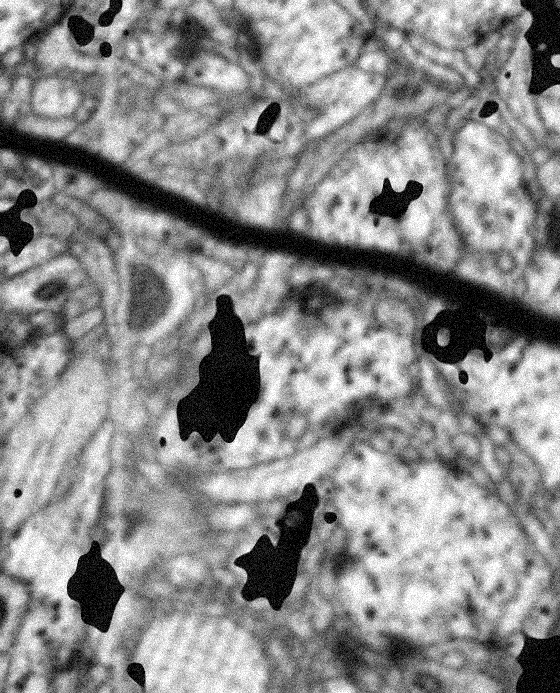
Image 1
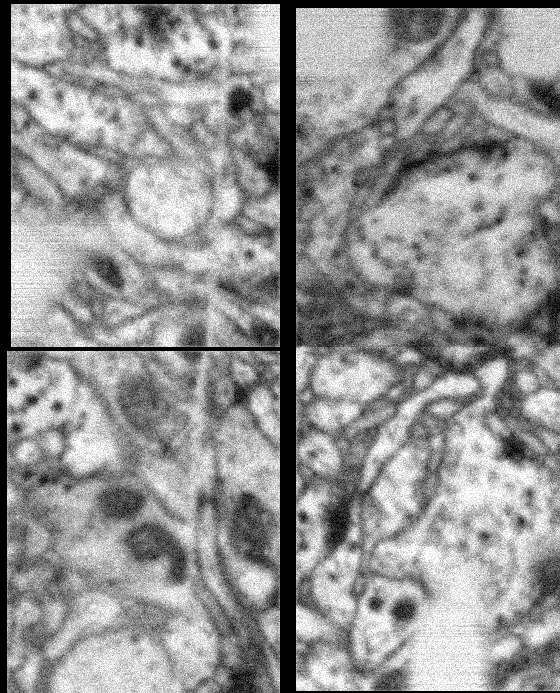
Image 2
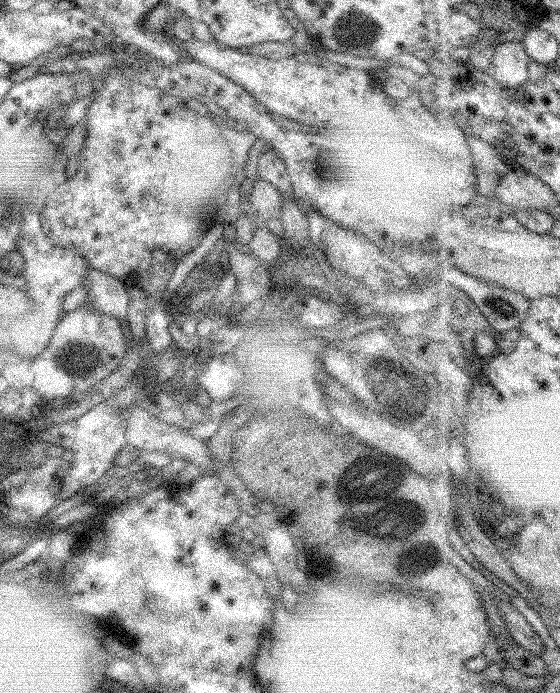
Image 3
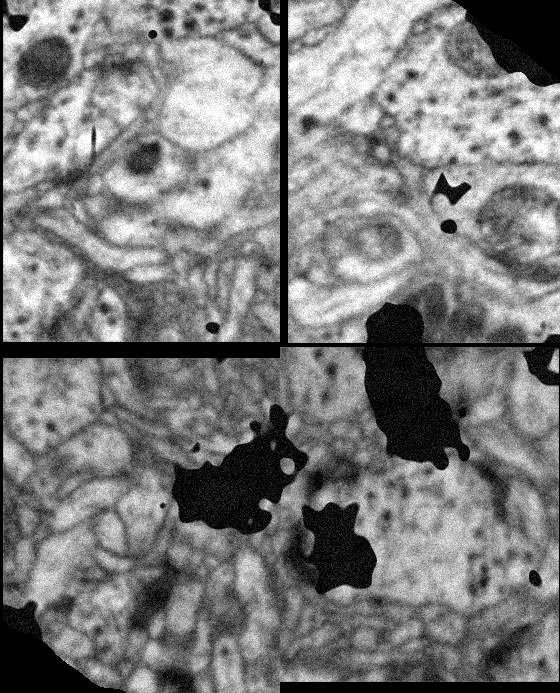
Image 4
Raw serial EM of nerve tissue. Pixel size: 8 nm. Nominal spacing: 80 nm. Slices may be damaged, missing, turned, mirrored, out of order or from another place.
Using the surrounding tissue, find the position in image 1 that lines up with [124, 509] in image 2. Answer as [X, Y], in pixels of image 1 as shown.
[186, 481]

